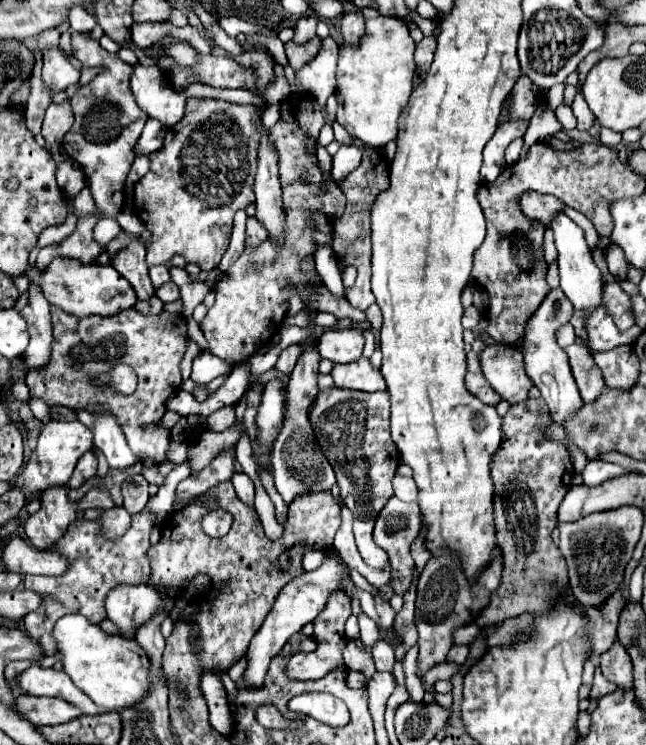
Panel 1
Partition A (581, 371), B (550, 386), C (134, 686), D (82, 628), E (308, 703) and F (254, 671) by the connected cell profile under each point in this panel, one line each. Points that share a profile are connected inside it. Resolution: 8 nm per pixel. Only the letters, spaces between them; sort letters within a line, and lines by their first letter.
A
B
C D
E
F

